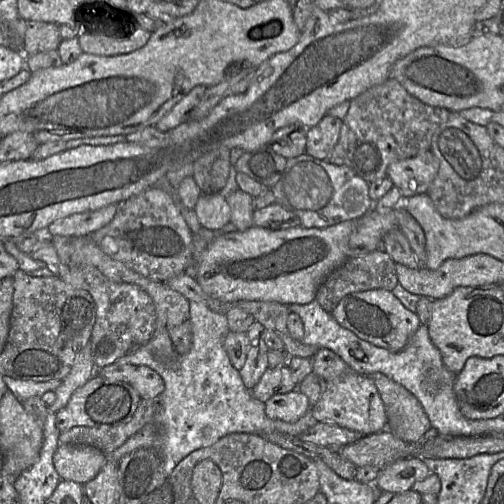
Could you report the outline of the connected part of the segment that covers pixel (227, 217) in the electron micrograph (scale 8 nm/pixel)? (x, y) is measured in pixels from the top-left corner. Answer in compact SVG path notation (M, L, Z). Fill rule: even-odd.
M221 193L202 194L194 211L202 227L216 230L231 222L231 207Z

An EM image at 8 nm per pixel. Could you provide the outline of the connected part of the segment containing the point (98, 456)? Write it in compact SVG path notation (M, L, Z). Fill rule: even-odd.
M63 445L53 456L54 467L62 480L84 485L92 480L106 462L106 455L87 445Z

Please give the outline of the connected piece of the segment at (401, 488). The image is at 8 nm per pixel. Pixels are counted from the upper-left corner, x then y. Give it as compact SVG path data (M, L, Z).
M408 457L393 462L383 468L374 484L382 492L400 494L412 490L414 483L425 479L430 471L423 459Z

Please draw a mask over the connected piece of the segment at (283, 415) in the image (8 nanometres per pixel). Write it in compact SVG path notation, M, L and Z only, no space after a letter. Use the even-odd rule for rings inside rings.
M298 389L274 395L265 402L266 415L285 422L296 422L310 408L308 397Z

